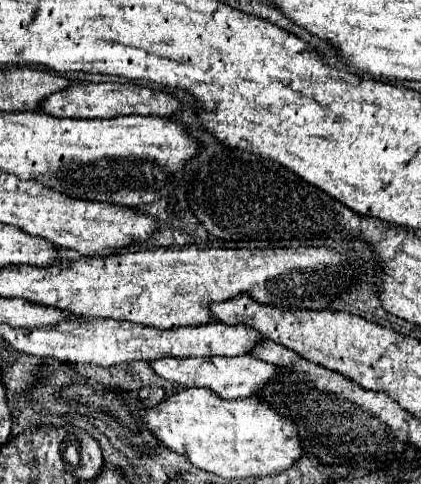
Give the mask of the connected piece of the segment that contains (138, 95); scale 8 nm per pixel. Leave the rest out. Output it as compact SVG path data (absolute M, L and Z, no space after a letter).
M73 83L69 89L49 95L41 109L55 117L77 117L77 119L109 119L119 115L159 115L171 117L181 109L181 101L175 95L153 91L151 87L133 83Z

